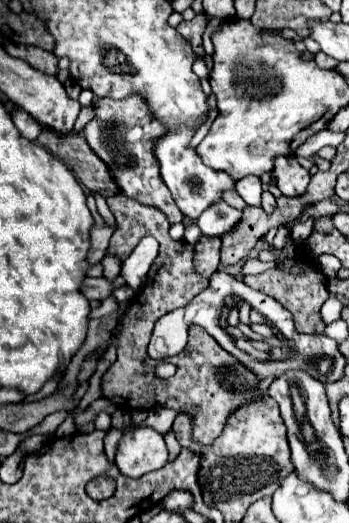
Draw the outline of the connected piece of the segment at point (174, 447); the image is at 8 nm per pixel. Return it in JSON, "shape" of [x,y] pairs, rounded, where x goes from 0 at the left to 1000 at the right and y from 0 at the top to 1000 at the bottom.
{"shape":[[[487,820],[476,830],[470,830],[470,839],[476,843],[476,851],[484,862],[481,881],[493,881],[513,868],[521,855],[504,841],[493,820]]]}

